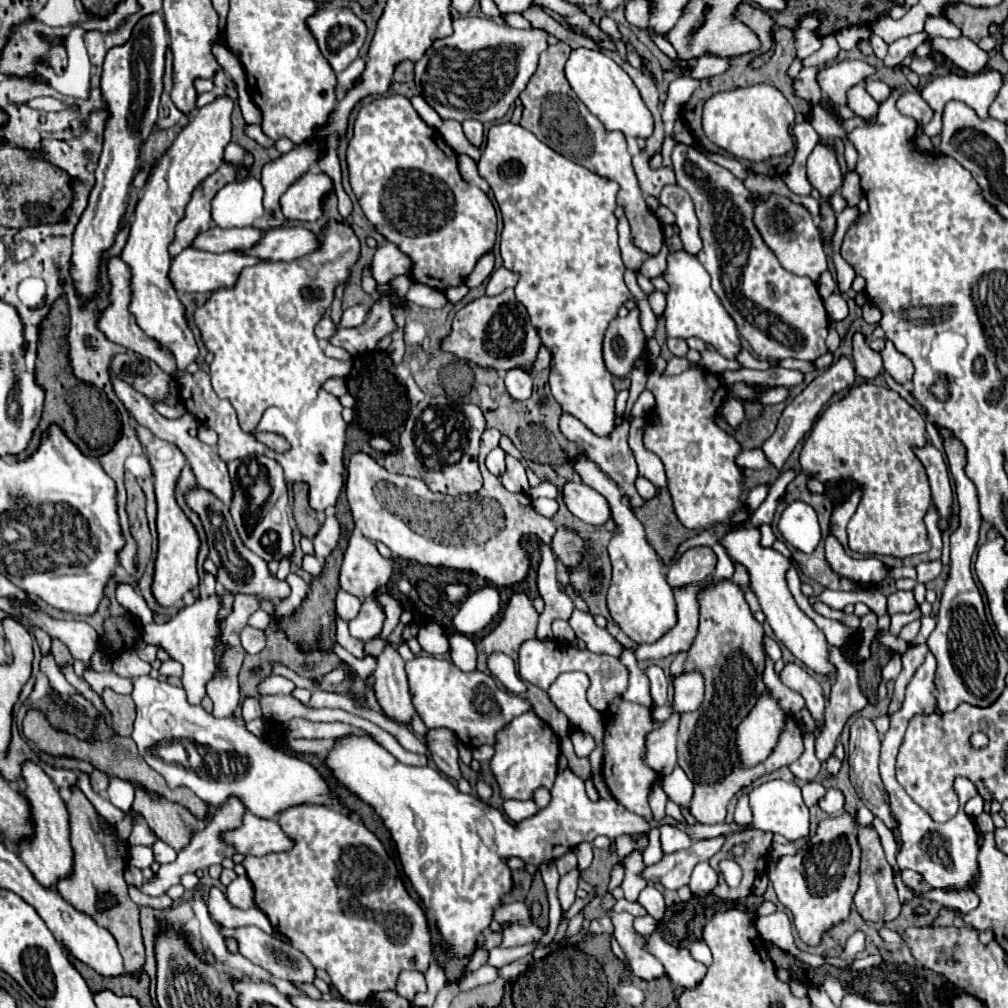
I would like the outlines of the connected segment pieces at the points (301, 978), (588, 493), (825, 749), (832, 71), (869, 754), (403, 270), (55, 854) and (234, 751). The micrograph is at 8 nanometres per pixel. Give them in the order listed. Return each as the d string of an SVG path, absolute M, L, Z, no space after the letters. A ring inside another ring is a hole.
M254 926L238 930L220 928L220 932L224 936L234 936L240 944L240 954L268 970L272 976L288 982L314 982L316 968L310 964L310 960L296 948L272 938L270 934Z
M568 482L562 488L564 502L572 514L576 514L580 520L592 524L592 526L604 526L610 520L610 506L604 496L600 496L596 490L592 490L586 484Z
M836 646L829 647L829 659L833 663L836 672L834 672L834 684L832 684L832 696L828 700L828 706L826 706L826 714L824 714L824 726L820 730L820 734L816 736L816 756L820 762L824 762L836 748L836 742L842 734L842 728L844 724L848 722L848 718L856 712L860 712L868 700L866 696L862 694L860 686L858 686L858 672L855 665L848 659L844 651L841 648L836 648Z
M838 60L834 64L826 64L826 68L818 74L818 84L822 92L836 104L846 104L846 92L858 82L870 78L876 72L874 66L862 60Z
M858 718L852 726L850 726L850 752L848 752L848 764L852 766L854 774L856 774L856 784L860 788L860 794L864 798L864 802L868 806L872 806L872 814L878 816L896 836L898 824L894 824L894 814L890 812L890 800L886 796L886 788L880 780L878 774L878 756L880 756L880 738L878 738L878 730L874 728L874 724L866 718Z
M388 242L388 244L380 246L372 260L372 274L378 282L378 290L384 292L386 284L398 274L410 276L410 264L412 264L410 258L404 252L400 252L396 244Z
M24 762L22 776L26 782L26 790L22 790L22 794L32 802L34 834L32 840L20 842L16 850L20 860L28 866L28 870L44 888L56 888L58 880L64 880L74 870L74 850L70 844L70 818L66 812L66 804L60 798L56 784L34 762Z
M140 676L134 680L132 698L138 710L132 740L136 742L138 752L142 752L144 760L170 784L170 788L188 786L198 798L202 798L212 806L224 804L228 796L238 796L246 804L248 812L260 818L276 818L278 812L308 802L326 804L330 808L344 810L344 806L334 798L332 790L328 788L326 780L320 776L316 768L312 768L308 762L300 758L288 756L272 748L262 738L250 734L244 728L240 716L216 718L208 714L202 706L188 704L184 688L154 680L150 676ZM162 740L176 740L176 742L188 740L200 746L210 746L220 758L226 758L228 772L224 776L214 778L210 774L198 774L196 770L186 770L176 762L164 762L160 756L154 754L154 748Z

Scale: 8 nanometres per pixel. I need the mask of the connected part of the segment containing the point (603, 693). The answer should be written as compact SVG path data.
M526 640L520 648L520 670L524 670L524 676L530 684L540 686L542 690L548 690L550 684L562 672L570 672L570 670L586 672L590 678L588 702L598 712L604 712L610 700L614 700L614 696L624 694L626 684L628 684L628 670L618 658L612 658L606 654L594 654L590 650L580 650L572 644L558 642L558 640Z

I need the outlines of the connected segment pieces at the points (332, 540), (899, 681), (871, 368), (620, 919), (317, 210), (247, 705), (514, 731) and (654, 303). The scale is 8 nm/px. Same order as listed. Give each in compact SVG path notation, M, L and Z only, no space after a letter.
M328 512L324 526L320 528L320 531L316 534L313 541L316 558L320 562L324 562L324 558L336 548L338 538L340 538L340 524L338 524L334 512Z
M920 644L920 646L914 646L914 648L908 648L904 654L902 654L902 672L900 676L896 678L896 688L894 688L894 698L890 702L890 712L888 714L894 714L900 706L902 706L902 700L904 700L904 690L910 682L910 678L914 676L916 668L924 662L928 654L928 648L926 644Z
M854 334L854 368L864 380L872 380L882 374L882 358L878 352L870 350L862 334Z
M606 894L602 896L602 906L606 908L608 916L612 918L612 924L614 924L614 934L616 934L616 940L618 944L622 946L622 950L626 952L630 964L632 964L632 972L634 976L642 976L644 980L652 980L656 976L664 976L664 968L662 964L648 952L646 948L646 940L640 938L634 928L632 928L632 920L634 916L628 914L628 912L612 912L612 906L614 906L614 898L612 894Z
M306 172L280 198L282 214L296 222L314 222L324 216L322 200L332 194L332 180L324 172Z
M244 698L242 702L242 718L248 722L248 720L254 720L254 718L260 718L262 716L262 710L260 710L260 702L258 698Z
M526 712L514 718L502 732L496 734L496 738L496 754L490 760L490 768L496 776L502 798L530 800L538 786L552 788L558 774L560 742L544 720L540 720L534 712Z
M654 292L654 294L650 294L648 296L648 300L650 300L650 306L652 306L652 310L654 310L654 314L656 314L656 318L658 320L662 320L664 318L664 308L666 308L666 296L662 294L662 292Z

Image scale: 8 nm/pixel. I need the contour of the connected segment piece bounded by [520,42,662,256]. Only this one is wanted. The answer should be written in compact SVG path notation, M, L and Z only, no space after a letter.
M558 42L554 46L548 46L548 50L540 54L538 70L530 78L526 90L520 94L520 100L524 104L520 126L530 130L538 140L542 140L546 146L566 156L568 160L582 164L584 168L604 176L606 180L614 180L620 186L618 204L626 210L626 218L632 226L632 244L638 246L642 252L656 256L662 248L662 224L656 218L656 214L648 210L648 226L646 226L646 202L642 198L638 178L632 168L632 158L626 148L626 138L622 136L622 132L606 132L602 128L602 122L578 100L576 92L570 88L564 76L564 64L570 52L572 50L568 44Z

